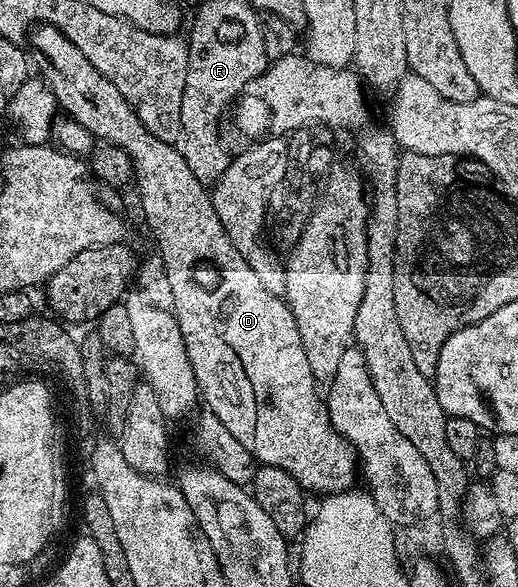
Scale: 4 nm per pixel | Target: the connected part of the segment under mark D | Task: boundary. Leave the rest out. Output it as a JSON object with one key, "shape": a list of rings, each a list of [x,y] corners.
{"shape":[[[38,24],[28,35],[27,42],[33,45],[35,53],[41,57],[40,77],[49,87],[50,93],[57,98],[62,111],[65,110],[70,119],[79,123],[94,139],[102,143],[118,146],[127,152],[133,165],[133,177],[137,194],[141,197],[141,210],[145,213],[145,222],[157,241],[156,253],[161,255],[167,268],[167,278],[171,280],[174,292],[173,314],[179,324],[179,332],[183,332],[183,344],[187,348],[187,356],[191,360],[191,368],[197,377],[197,388],[203,402],[206,402],[208,413],[219,416],[223,424],[227,424],[231,436],[236,436],[239,444],[247,448],[262,466],[283,468],[306,492],[328,496],[344,490],[354,489],[353,477],[359,474],[357,451],[348,438],[345,438],[334,427],[329,419],[326,399],[319,391],[319,383],[307,362],[307,352],[303,348],[303,340],[299,336],[299,328],[289,303],[282,295],[273,294],[251,272],[251,264],[243,260],[239,248],[231,244],[231,236],[227,236],[227,228],[223,228],[223,220],[213,207],[212,193],[206,183],[200,182],[191,172],[190,165],[182,156],[174,143],[159,140],[139,120],[131,104],[59,32],[59,28]]]}

